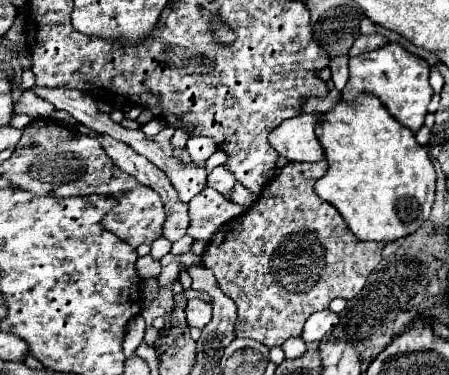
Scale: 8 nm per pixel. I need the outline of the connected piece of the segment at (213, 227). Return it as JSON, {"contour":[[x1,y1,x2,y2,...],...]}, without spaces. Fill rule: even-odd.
{"contour":[[205,187,201,191,201,195,195,195,189,201,191,223,187,229,187,237,209,241,211,235,217,232,221,225,225,225,229,219,241,215,243,211,245,209,241,205,227,201,223,195,219,195,211,187]]}

